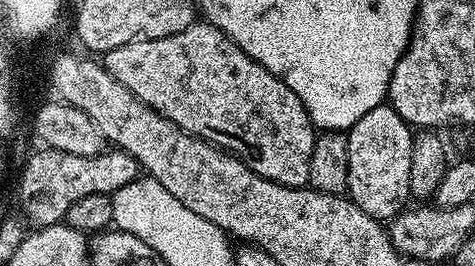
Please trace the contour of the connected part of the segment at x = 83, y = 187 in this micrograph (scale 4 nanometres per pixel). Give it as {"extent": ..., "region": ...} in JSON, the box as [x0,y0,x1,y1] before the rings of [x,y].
{"extent":[18,148,140,228],"region":[[[49,148],[41,149],[27,160],[22,179],[18,182],[18,194],[22,197],[21,213],[34,228],[62,222],[72,204],[82,196],[93,193],[113,195],[140,174],[138,161],[128,152],[117,148],[106,148],[90,158]]]}

